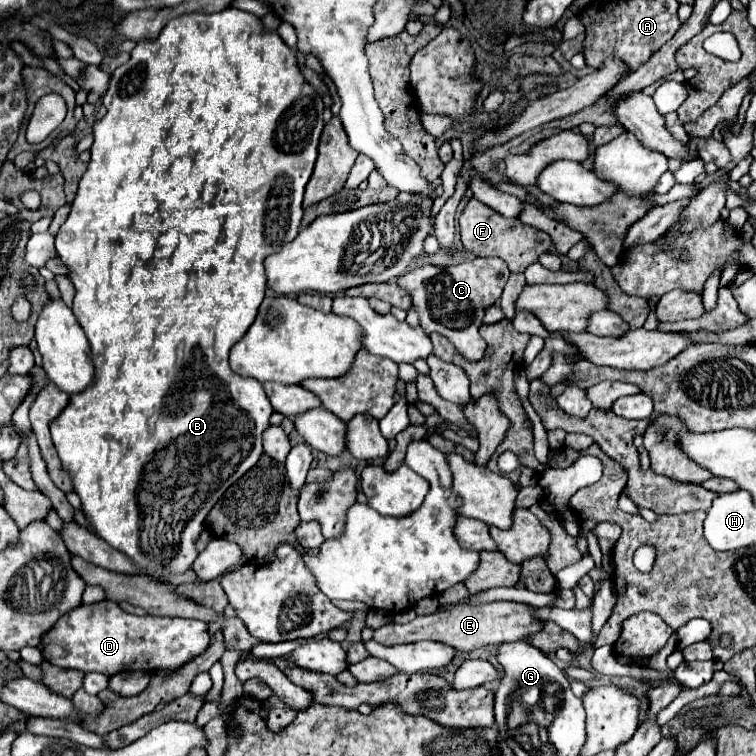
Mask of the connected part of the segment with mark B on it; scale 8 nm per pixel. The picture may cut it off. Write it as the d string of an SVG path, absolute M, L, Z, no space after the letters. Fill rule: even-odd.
M234 7L212 15L180 15L162 29L158 39L138 41L130 51L130 59L112 73L110 87L102 95L102 103L108 113L94 125L92 159L84 177L80 179L72 211L56 235L58 257L70 269L70 281L76 287L72 311L90 341L96 381L86 391L70 397L68 407L50 425L50 431L58 457L62 459L64 469L72 473L74 491L82 499L84 515L92 523L96 535L100 535L114 549L130 555L130 559L134 559L134 563L138 563L138 567L142 567L148 577L166 581L164 575L190 569L190 563L198 555L194 541L204 527L204 519L210 513L210 507L214 507L224 491L234 485L246 471L250 471L262 455L262 433L270 427L270 415L274 409L264 393L262 383L234 375L234 371L228 367L228 355L254 323L258 307L264 299L264 257L280 251L284 241L292 241L298 235L304 213L302 195L312 175L320 133L324 129L324 103L316 89L306 83L298 67L296 53L282 41L282 37L276 31L266 31L260 17ZM144 257L148 263L144 261L142 265L140 259ZM174 477L188 477L188 483L182 483Z

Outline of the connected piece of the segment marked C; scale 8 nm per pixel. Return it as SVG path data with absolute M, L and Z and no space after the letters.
M476 257L450 267L422 265L404 277L398 277L396 283L412 295L414 307L420 315L420 325L426 333L440 333L448 337L468 359L482 359L486 347L478 329L484 325L484 311L500 299L508 277L510 269L502 259Z

